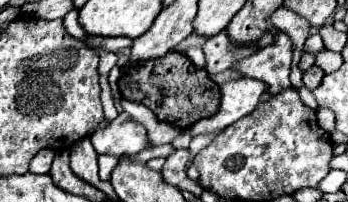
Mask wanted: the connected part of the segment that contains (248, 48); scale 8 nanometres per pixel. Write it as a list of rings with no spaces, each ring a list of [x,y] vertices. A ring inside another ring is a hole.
[[[223,31],[223,33],[207,39],[207,43],[203,45],[203,53],[205,53],[205,61],[207,61],[205,71],[207,71],[209,77],[213,77],[213,75],[217,75],[221,71],[227,71],[231,67],[231,63],[235,63],[237,59],[241,59],[245,55],[251,55],[257,47],[265,47],[271,41],[273,41],[271,35],[263,35],[253,45],[245,45],[245,47],[235,47],[233,49],[233,45],[227,45],[227,33]],[[215,39],[217,39],[219,45],[215,45]]]

